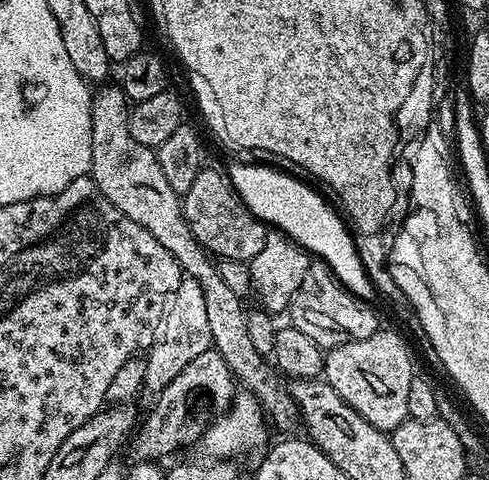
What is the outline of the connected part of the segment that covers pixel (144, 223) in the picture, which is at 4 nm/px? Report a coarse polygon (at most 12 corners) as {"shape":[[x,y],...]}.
{"shape":[[129,99],[91,100],[89,177],[205,296],[213,349],[274,429],[301,422],[253,348],[233,294],[183,215],[158,153],[133,140]]}

